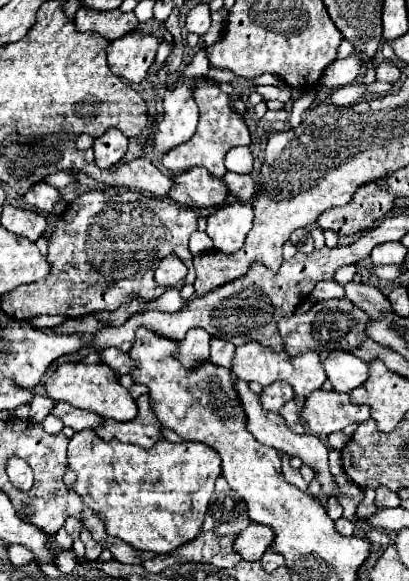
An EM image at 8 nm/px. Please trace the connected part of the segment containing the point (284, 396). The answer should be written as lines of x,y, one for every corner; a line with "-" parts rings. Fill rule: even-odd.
275,383
275,385
269,385
267,389
263,389
261,393
261,407
265,411
271,411
271,413
279,413
281,407
291,401
295,397
293,389
289,385
283,385
283,383

